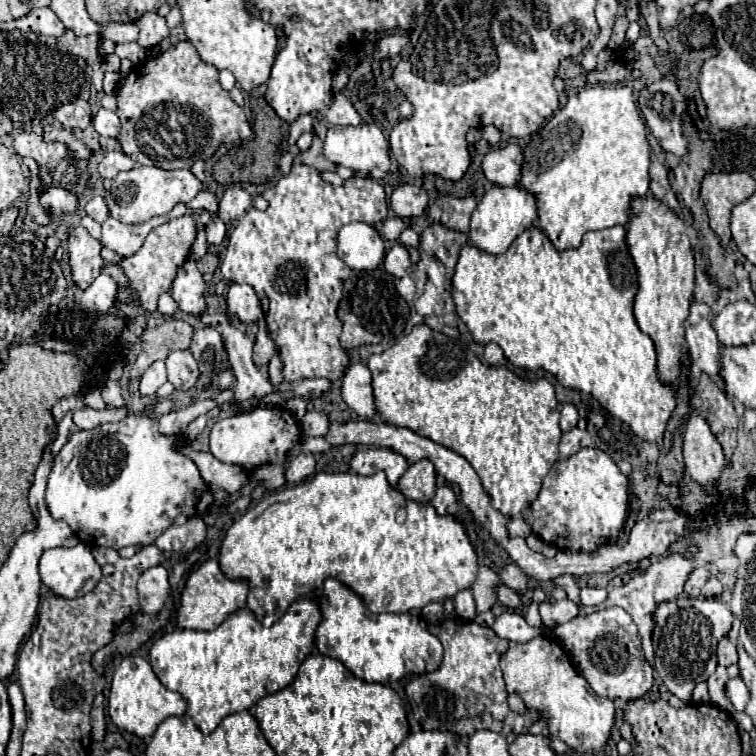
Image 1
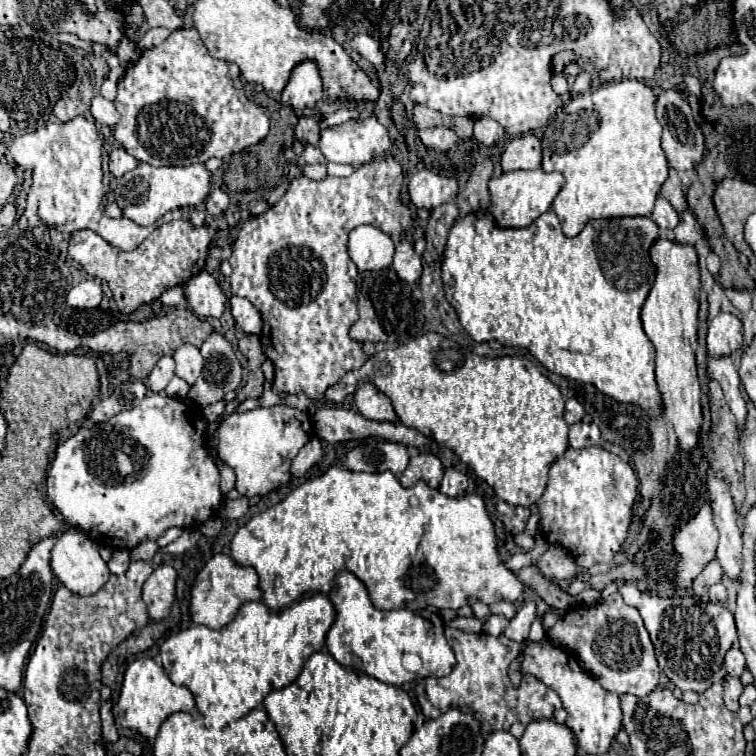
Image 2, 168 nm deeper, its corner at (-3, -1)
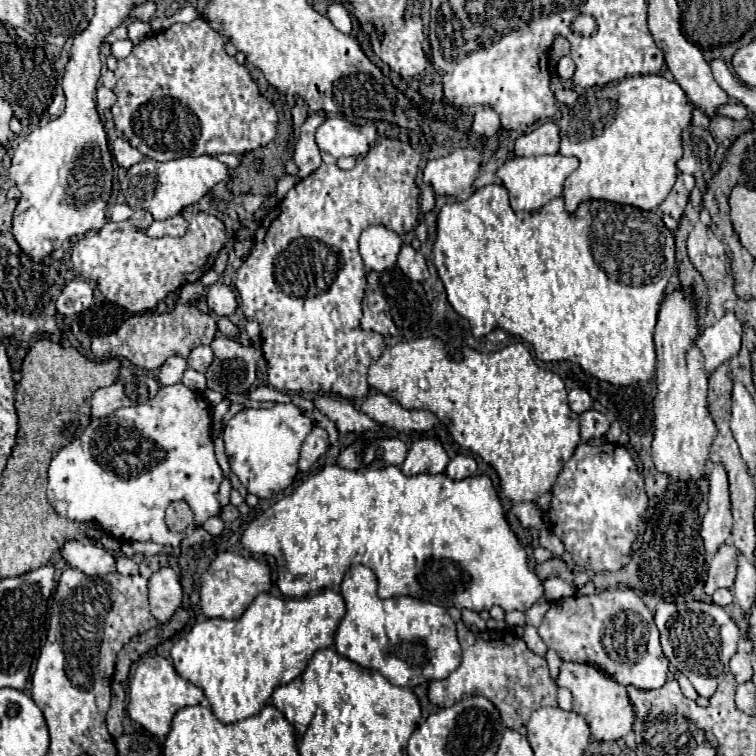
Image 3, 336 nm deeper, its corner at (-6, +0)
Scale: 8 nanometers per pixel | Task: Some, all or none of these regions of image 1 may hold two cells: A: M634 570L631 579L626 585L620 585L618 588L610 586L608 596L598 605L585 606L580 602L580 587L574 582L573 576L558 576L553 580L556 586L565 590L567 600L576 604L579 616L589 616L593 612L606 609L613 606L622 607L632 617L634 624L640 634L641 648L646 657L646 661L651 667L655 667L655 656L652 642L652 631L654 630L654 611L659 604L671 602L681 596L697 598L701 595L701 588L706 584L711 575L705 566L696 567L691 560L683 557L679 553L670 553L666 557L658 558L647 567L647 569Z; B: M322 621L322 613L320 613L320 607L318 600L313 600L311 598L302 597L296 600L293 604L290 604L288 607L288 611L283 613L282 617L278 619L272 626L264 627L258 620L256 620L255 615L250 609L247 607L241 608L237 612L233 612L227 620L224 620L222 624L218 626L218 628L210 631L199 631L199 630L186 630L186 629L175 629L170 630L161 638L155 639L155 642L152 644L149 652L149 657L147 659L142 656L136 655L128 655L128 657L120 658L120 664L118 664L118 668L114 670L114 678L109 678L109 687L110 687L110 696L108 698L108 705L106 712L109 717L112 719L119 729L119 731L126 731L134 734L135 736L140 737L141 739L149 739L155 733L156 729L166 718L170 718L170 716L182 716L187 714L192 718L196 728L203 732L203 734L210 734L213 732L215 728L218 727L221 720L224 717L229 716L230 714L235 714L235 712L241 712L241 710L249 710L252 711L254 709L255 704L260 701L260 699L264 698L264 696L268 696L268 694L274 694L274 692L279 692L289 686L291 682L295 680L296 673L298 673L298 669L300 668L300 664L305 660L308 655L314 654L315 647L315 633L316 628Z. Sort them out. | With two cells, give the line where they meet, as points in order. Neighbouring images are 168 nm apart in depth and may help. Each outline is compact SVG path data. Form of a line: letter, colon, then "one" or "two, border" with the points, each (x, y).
A: two, border (694, 566), (684, 582), (682, 588), (684, 595)
B: two, border (148, 658), (157, 679), (183, 697), (186, 713)

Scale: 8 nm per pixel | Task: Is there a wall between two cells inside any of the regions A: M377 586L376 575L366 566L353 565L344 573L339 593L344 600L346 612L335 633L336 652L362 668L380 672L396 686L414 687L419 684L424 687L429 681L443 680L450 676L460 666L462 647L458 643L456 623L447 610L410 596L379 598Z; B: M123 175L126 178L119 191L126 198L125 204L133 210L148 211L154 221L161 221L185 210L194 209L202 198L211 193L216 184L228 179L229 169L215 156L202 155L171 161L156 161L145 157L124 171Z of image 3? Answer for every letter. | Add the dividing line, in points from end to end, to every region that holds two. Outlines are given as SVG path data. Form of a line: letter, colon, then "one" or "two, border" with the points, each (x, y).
A: one
B: one

